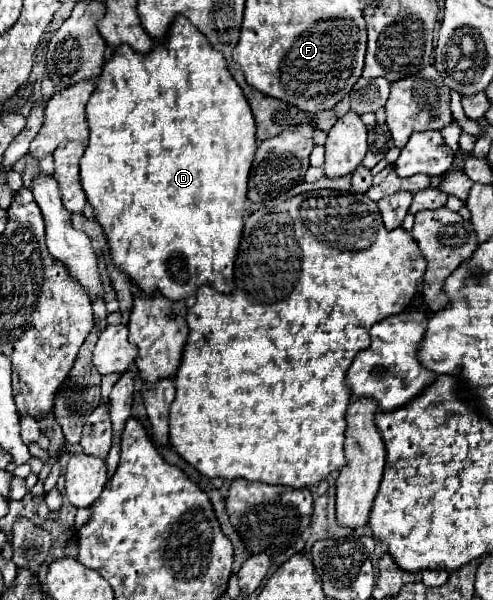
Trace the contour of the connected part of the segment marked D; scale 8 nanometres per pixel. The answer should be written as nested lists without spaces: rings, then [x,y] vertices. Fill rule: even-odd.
[[[177,17],[169,29],[169,37],[163,43],[159,43],[149,55],[139,55],[127,45],[115,51],[115,55],[105,63],[97,87],[87,103],[87,119],[91,133],[89,133],[89,145],[81,157],[81,183],[87,193],[87,201],[93,205],[93,217],[103,227],[115,267],[119,267],[149,297],[163,295],[173,301],[185,301],[191,295],[195,295],[201,285],[209,285],[219,293],[231,293],[235,257],[243,235],[245,201],[249,189],[247,181],[257,151],[257,137],[255,137],[255,119],[251,115],[251,107],[243,91],[237,87],[231,71],[227,69],[225,57],[211,47],[207,37],[195,25],[191,25],[185,17]]]

